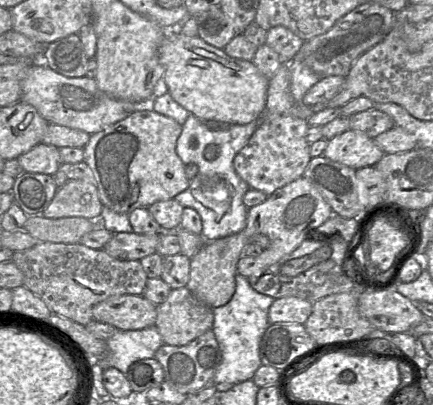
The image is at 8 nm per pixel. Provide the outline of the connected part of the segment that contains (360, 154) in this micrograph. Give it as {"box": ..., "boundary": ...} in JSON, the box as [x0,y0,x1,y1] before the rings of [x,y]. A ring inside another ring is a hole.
{"box":[323,129,384,170],"boundary":[[[351,129],[328,140],[323,152],[323,156],[355,170],[376,165],[384,154],[372,138]]]}

